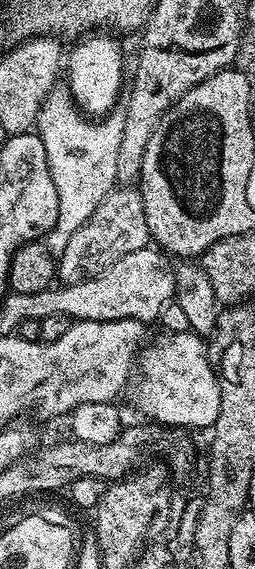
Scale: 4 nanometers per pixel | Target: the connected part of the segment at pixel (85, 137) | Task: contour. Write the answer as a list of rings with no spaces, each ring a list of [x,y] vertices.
[[[56,87],[48,93],[45,103],[41,107],[39,112],[39,120],[37,122],[37,132],[41,143],[45,143],[45,155],[49,159],[49,167],[51,168],[51,178],[53,179],[53,187],[57,187],[57,203],[59,204],[59,210],[57,211],[57,223],[51,229],[50,233],[45,238],[45,244],[51,248],[51,252],[58,255],[65,251],[65,245],[69,243],[69,237],[73,235],[75,231],[93,215],[93,211],[101,203],[101,199],[105,199],[105,195],[111,192],[112,189],[116,188],[119,176],[117,175],[117,150],[121,147],[121,131],[123,130],[123,113],[119,111],[112,111],[102,119],[95,119],[99,121],[86,121],[83,117],[84,114],[81,112],[78,105],[75,103],[74,97],[71,96],[70,92],[66,88]]]

